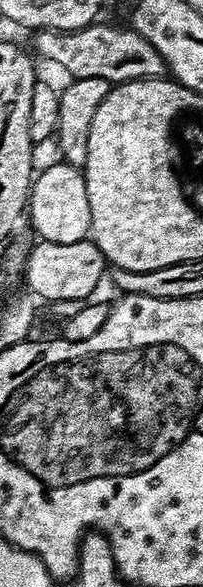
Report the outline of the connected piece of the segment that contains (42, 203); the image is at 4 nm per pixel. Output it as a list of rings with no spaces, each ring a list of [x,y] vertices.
[[[57,161],[51,167],[37,172],[28,200],[28,219],[34,226],[39,240],[60,245],[72,245],[72,241],[87,238],[90,233],[90,210],[85,174],[65,161]]]

